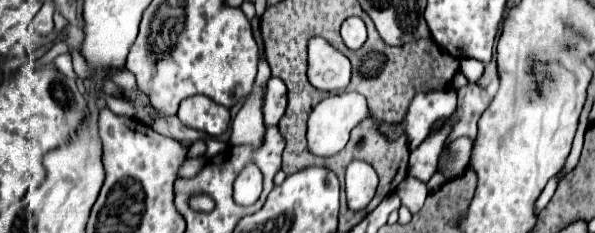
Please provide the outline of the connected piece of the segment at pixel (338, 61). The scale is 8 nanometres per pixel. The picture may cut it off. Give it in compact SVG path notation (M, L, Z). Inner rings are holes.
M314 36L308 42L308 72L310 84L324 92L340 92L348 86L352 68L350 60L338 52L328 40Z

